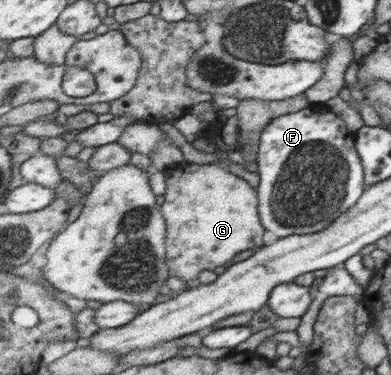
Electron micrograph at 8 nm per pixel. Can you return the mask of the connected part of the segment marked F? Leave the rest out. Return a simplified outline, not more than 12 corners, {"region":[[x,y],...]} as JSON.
{"region":[[327,104],[260,137],[258,210],[279,238],[327,229],[365,189]]}

